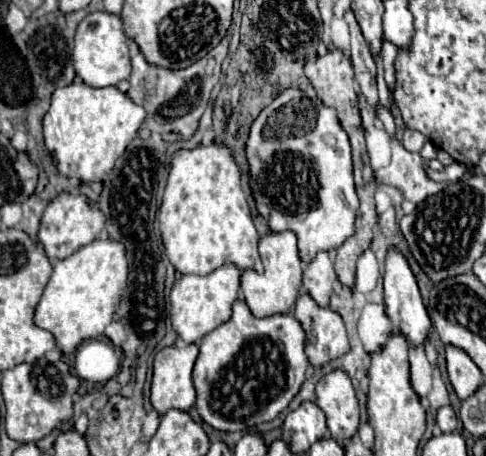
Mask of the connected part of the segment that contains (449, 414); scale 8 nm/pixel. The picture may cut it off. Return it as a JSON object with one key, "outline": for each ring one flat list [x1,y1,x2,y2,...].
{"outline":[[444,405,438,409,438,415,436,415,436,423,442,431,454,431,456,425,458,425,458,417,454,413,454,409,450,405]]}

